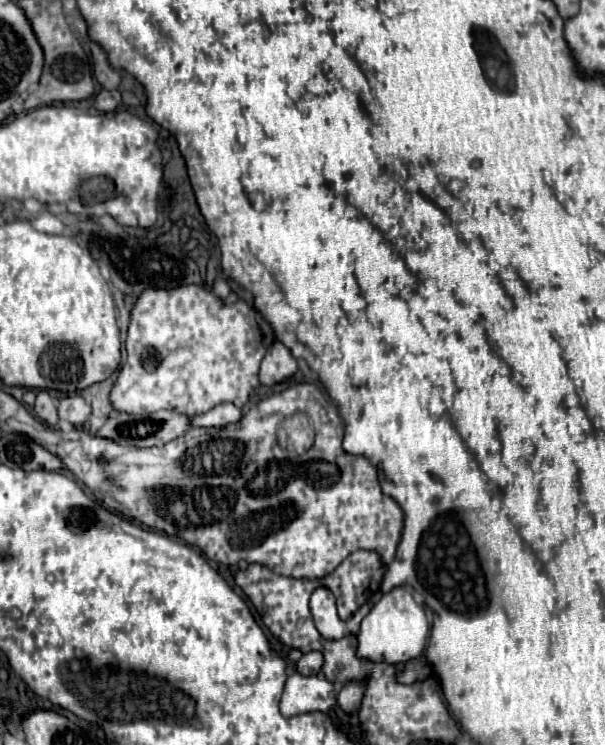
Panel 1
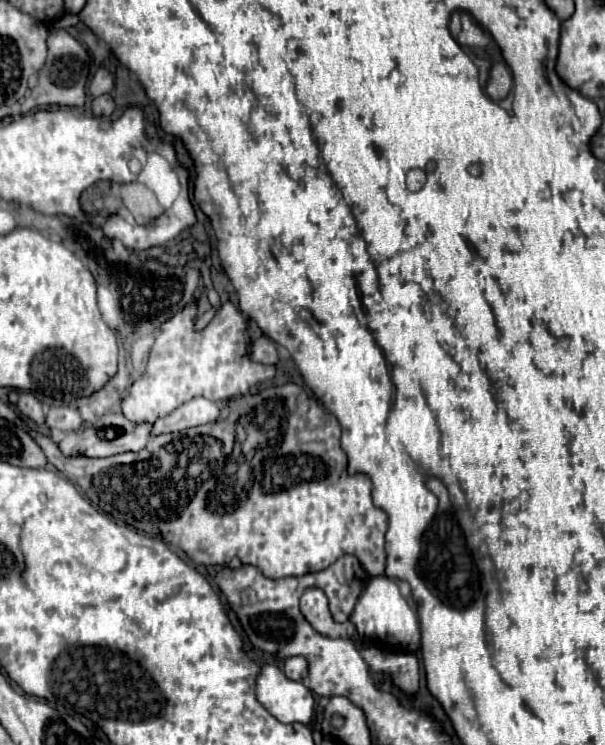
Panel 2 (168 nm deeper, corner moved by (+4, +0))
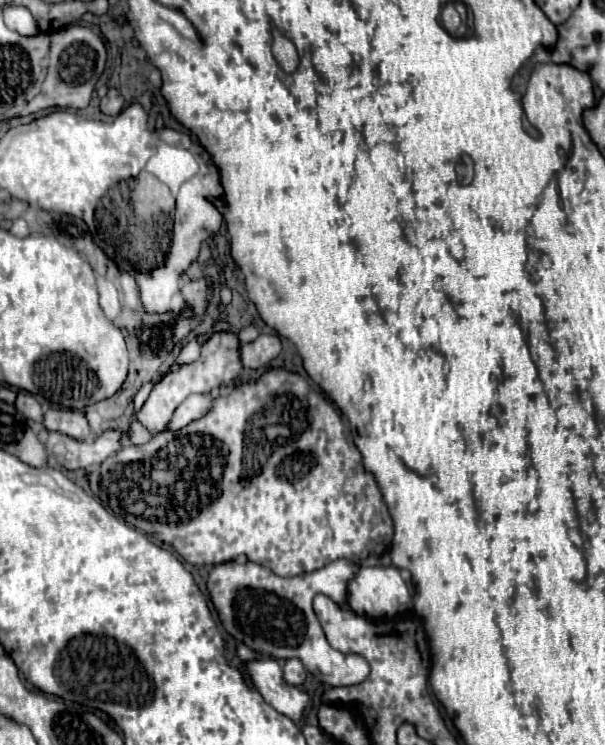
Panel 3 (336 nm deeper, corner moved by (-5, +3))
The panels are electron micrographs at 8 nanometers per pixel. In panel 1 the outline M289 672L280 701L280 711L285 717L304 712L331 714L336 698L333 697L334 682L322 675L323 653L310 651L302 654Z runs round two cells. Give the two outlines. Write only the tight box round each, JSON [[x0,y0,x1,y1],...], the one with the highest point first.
[[294,651,324,676],[280,670,336,717]]

